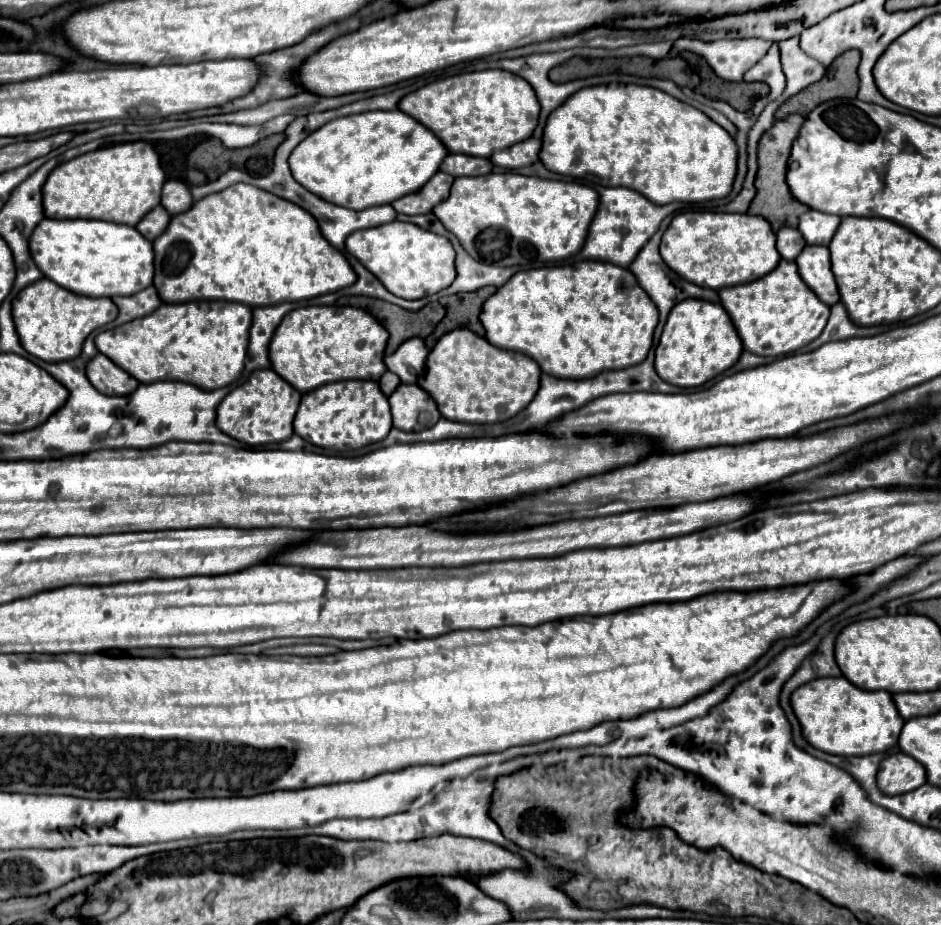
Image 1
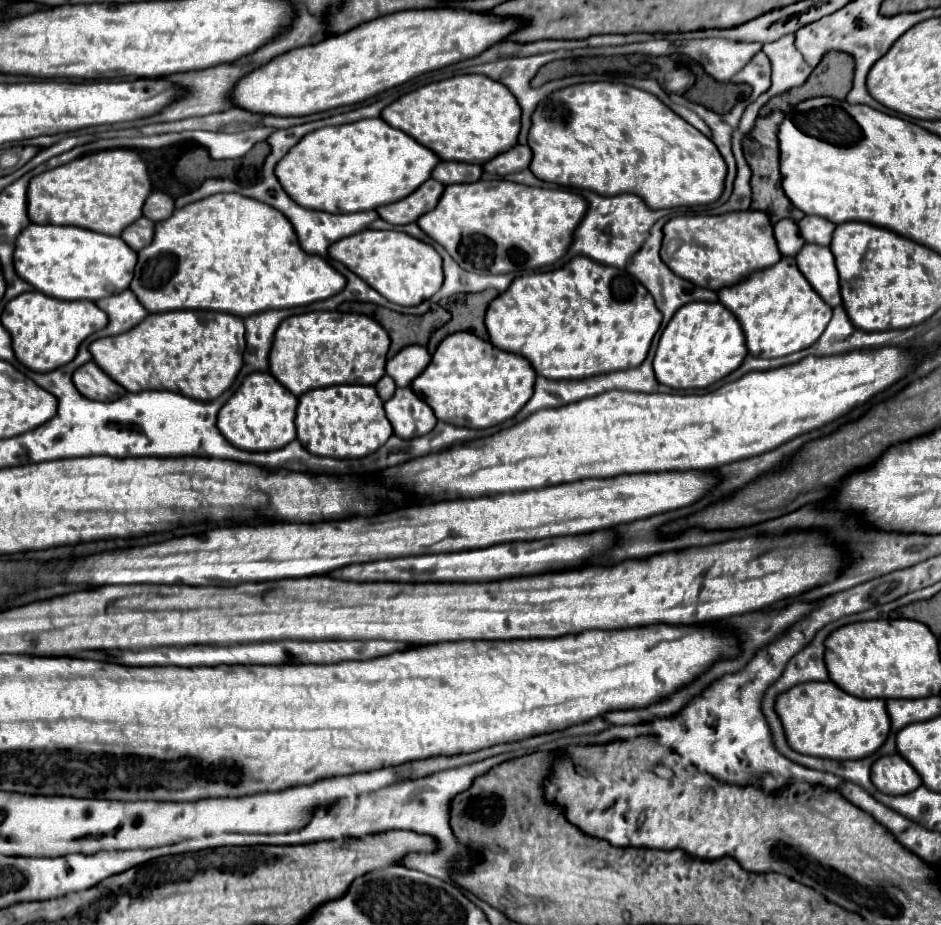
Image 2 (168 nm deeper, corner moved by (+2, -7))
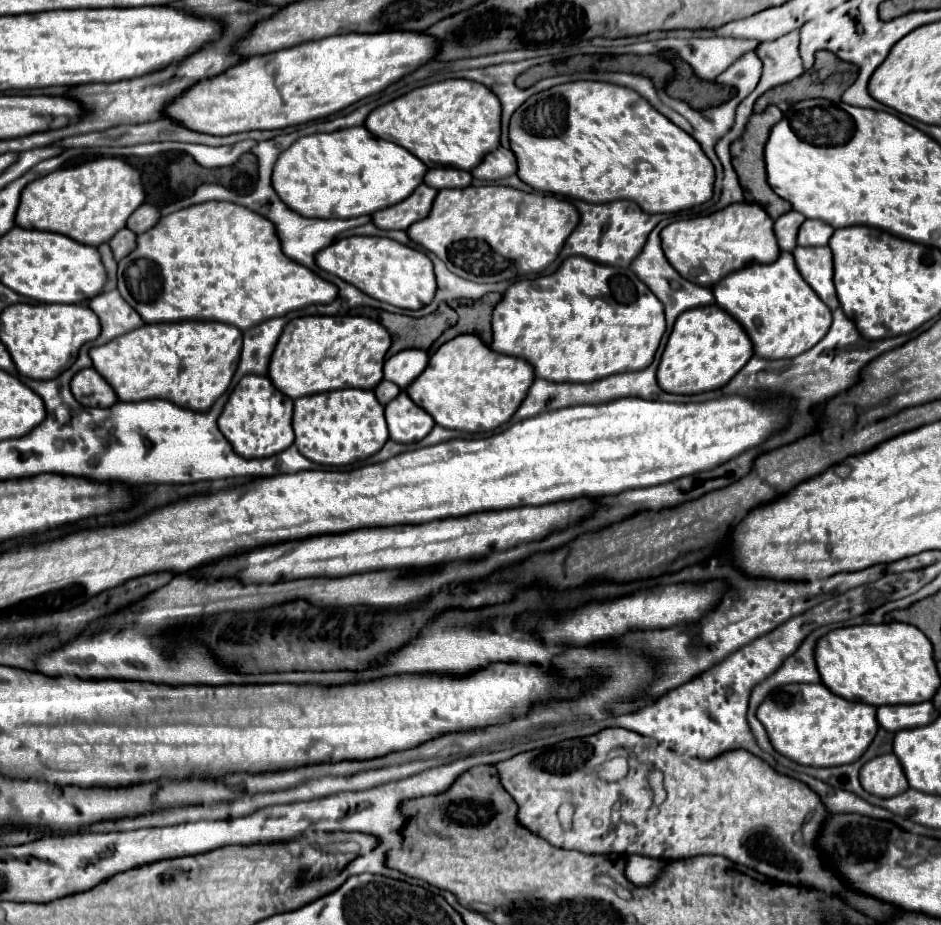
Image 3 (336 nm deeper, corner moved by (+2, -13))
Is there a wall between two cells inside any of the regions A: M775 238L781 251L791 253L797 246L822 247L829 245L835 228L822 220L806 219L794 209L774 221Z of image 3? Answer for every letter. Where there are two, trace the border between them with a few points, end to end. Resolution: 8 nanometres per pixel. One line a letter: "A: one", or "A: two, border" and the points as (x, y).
A: two, border (807, 219), (797, 231), (797, 245)

